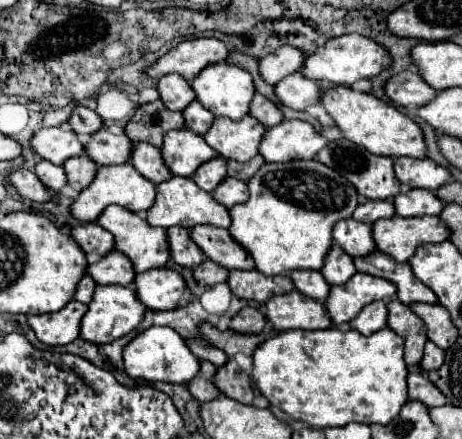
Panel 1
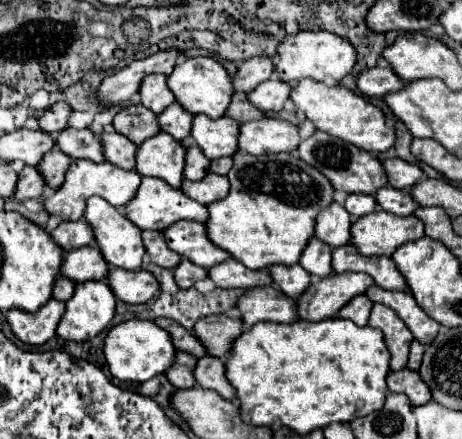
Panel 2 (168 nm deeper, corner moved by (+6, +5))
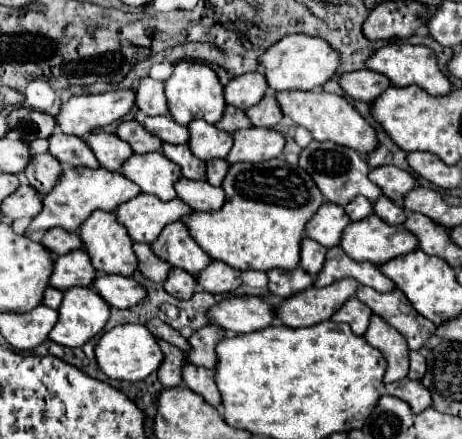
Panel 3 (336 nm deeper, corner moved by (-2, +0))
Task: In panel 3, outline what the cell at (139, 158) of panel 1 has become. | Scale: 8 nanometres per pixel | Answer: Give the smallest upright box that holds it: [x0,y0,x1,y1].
[86,131,132,171]

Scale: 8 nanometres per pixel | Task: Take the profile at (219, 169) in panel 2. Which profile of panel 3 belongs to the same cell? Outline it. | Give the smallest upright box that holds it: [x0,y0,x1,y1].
[206,159,228,185]

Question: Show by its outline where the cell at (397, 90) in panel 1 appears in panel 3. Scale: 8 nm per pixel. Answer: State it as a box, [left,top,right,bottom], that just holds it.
[338,69,390,103]

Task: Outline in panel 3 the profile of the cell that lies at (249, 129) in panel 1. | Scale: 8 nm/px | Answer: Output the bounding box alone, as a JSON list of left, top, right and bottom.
[188,121,232,161]

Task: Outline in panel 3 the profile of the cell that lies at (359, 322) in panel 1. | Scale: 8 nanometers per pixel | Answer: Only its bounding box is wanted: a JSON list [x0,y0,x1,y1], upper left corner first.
[332,297,372,335]

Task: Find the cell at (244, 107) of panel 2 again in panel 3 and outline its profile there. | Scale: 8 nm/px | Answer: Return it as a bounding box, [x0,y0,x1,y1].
[216,105,252,133]

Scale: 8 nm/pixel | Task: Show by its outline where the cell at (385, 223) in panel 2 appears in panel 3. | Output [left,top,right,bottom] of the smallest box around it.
[340,215,416,265]

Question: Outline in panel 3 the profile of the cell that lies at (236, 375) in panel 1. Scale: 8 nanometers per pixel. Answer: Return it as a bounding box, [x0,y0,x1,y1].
[182,363,220,409]

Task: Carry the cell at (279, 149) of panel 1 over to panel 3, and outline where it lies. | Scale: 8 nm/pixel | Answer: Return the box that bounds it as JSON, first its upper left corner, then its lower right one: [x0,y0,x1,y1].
[226,129,284,163]

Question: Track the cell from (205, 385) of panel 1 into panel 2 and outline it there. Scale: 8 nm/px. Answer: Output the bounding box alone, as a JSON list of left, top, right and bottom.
[166,352,196,388]

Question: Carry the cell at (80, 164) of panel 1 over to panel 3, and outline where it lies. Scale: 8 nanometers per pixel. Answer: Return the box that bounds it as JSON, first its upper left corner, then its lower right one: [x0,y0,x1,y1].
[24,153,62,195]

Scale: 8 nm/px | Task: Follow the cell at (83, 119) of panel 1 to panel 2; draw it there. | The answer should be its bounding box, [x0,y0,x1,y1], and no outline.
[40,102,72,134]

